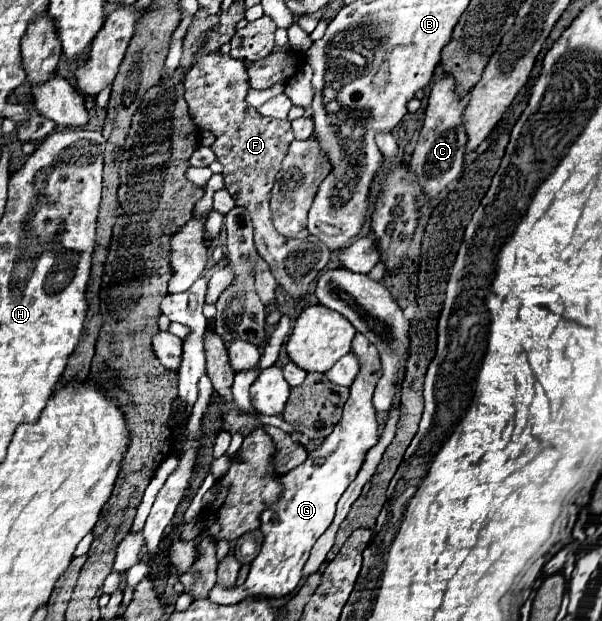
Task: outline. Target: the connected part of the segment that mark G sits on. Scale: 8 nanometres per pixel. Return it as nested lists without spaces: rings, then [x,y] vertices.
[[[361,332],[355,334],[351,352],[359,360],[359,374],[351,384],[351,396],[343,408],[343,416],[335,426],[333,434],[323,440],[319,448],[315,448],[303,464],[289,470],[279,478],[283,492],[277,502],[273,502],[259,518],[261,518],[261,532],[265,536],[261,552],[251,562],[251,572],[243,586],[223,588],[213,586],[209,592],[209,600],[215,604],[237,604],[247,596],[269,596],[281,598],[291,594],[303,578],[303,566],[309,558],[309,552],[315,540],[329,528],[335,516],[335,506],[343,496],[349,482],[355,480],[361,464],[365,460],[365,452],[373,448],[379,440],[379,422],[377,410],[373,408],[373,392],[375,384],[381,378],[381,362],[379,352],[365,340]]]

